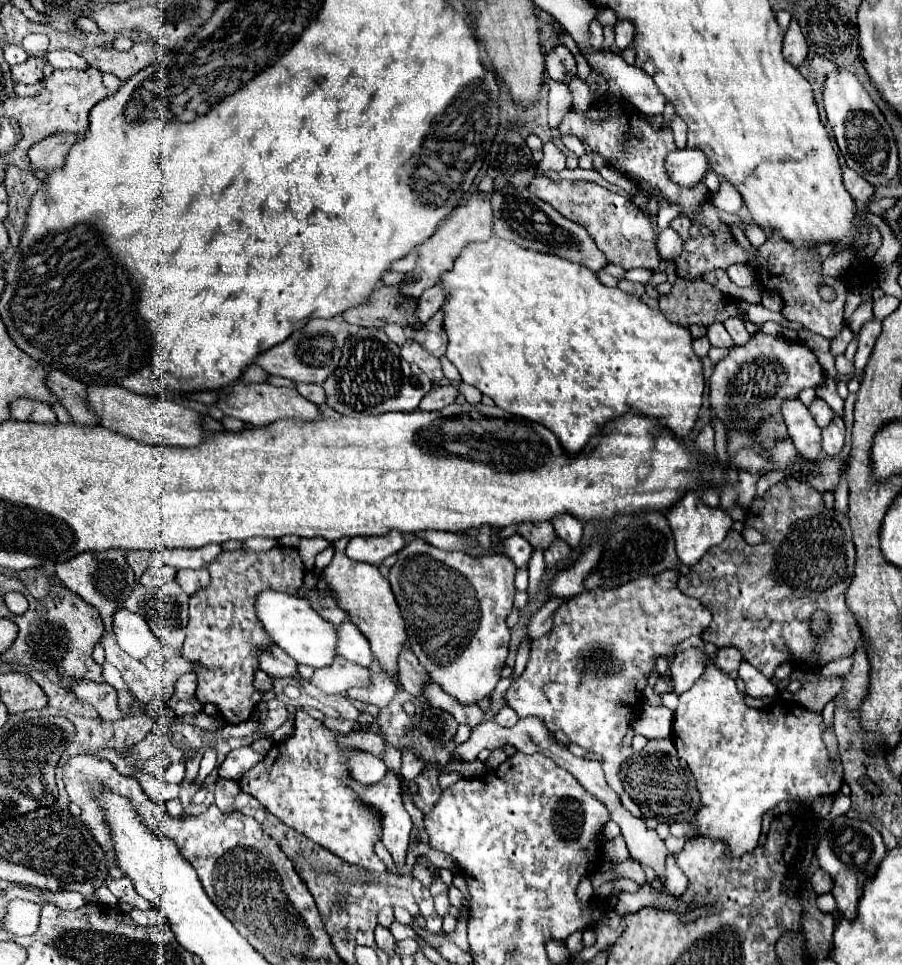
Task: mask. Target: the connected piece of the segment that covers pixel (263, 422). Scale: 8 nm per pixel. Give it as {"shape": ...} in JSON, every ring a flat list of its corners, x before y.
{"shape":[[267,382,265,384,249,384,249,386,235,384,231,394,221,396,217,408,221,408,227,416,235,416,251,426,267,426,267,424,273,424,281,418,297,418,297,420,305,420,305,422,321,420,317,404,309,402,293,388,277,388]]}

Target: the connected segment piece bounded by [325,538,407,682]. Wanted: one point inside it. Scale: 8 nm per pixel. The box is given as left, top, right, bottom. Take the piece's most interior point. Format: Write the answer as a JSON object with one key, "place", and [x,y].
{"place":[363,591]}

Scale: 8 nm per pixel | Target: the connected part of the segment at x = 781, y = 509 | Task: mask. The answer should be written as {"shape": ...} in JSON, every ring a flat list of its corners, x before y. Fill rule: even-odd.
{"shape":[[783,478,763,496,753,500,753,506,747,510,745,524,759,530,765,536,765,542,759,546,749,546,739,532,731,530,721,544,711,546,711,550,691,566,687,576,679,578,679,590,691,598,697,598,713,614,713,622,701,634,701,638,717,648,739,648,745,660,759,668,767,678,771,678,775,668,785,662,801,664,803,660,817,660,819,664,827,664,833,658,849,656,861,642,861,628,845,604,845,592,851,584,855,568,855,546,847,516,835,508,825,508,823,494,809,484],[817,608,825,610,831,618,831,630,827,636,823,636,823,640,813,636,809,630,809,618]]}

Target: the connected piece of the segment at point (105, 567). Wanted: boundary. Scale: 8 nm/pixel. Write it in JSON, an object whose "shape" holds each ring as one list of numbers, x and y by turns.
{"shape":[[105,550,105,552,83,552,73,556,67,562,61,562,55,566,59,580,75,594,79,594,85,602,95,606,105,622,107,632,111,632,113,614,123,608,125,598,133,592,135,586,135,574,129,568,123,550]]}

